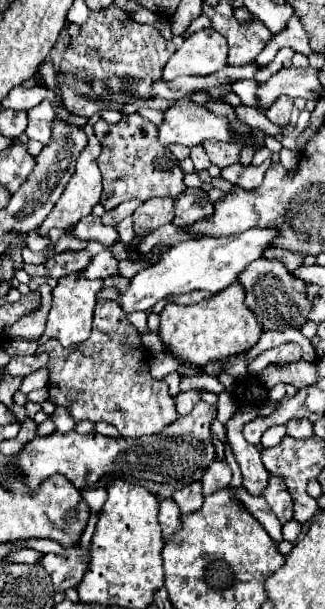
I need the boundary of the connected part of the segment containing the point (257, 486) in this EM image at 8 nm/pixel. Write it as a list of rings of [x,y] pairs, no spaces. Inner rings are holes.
[[[239,409],[239,413],[227,423],[227,439],[231,445],[231,451],[235,455],[235,461],[241,467],[243,473],[243,487],[249,495],[261,495],[263,489],[269,483],[269,473],[261,463],[259,449],[245,441],[241,429],[247,421],[253,421],[257,417],[259,409]]]

